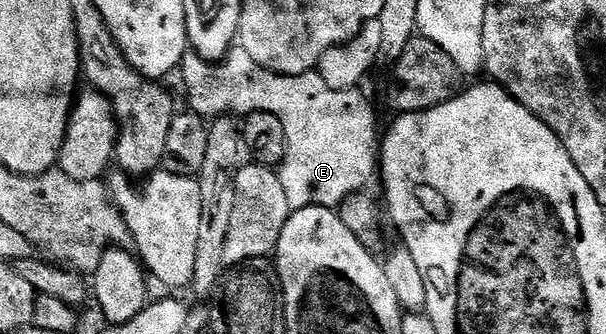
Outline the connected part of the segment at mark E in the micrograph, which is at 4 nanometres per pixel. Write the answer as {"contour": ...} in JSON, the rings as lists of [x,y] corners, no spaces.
{"contour":[[[238,44],[233,45],[232,49],[223,60],[218,62],[207,62],[200,54],[189,52],[184,55],[178,67],[178,75],[184,81],[184,90],[188,93],[188,106],[187,109],[193,114],[201,116],[205,120],[215,119],[217,116],[232,115],[243,116],[250,112],[270,112],[274,116],[278,116],[278,120],[282,120],[282,129],[286,132],[286,156],[283,162],[278,167],[280,175],[280,183],[282,184],[282,192],[286,192],[286,200],[283,205],[289,211],[301,210],[302,208],[310,208],[311,206],[326,206],[329,208],[338,208],[344,202],[344,197],[347,194],[354,194],[363,191],[367,186],[366,184],[371,180],[373,174],[378,170],[378,134],[376,138],[376,118],[374,110],[369,100],[360,92],[361,89],[355,88],[353,90],[339,91],[330,88],[326,84],[322,76],[317,72],[309,72],[307,74],[276,74],[272,70],[259,66],[258,63],[246,53]]]}

